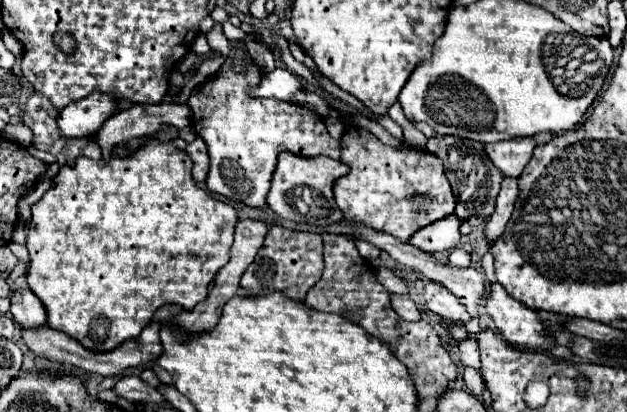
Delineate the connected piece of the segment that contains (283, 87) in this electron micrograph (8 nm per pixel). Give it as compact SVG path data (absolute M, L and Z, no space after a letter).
M274 69L274 71L262 75L262 81L258 83L258 87L254 87L248 93L250 93L250 97L274 97L280 101L290 101L294 97L294 93L300 89L302 89L302 85L296 75L292 75L286 69Z

